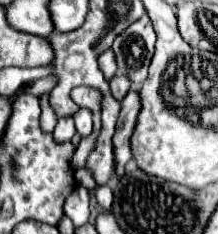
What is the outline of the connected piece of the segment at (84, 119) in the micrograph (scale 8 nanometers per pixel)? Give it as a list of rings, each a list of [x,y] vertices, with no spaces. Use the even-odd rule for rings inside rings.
[[[81,107],[73,117],[75,117],[77,133],[79,133],[81,137],[87,137],[87,135],[91,133],[91,129],[93,129],[93,113],[91,113],[89,109]]]

